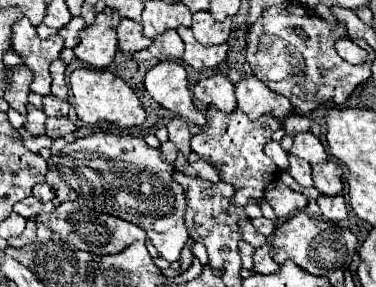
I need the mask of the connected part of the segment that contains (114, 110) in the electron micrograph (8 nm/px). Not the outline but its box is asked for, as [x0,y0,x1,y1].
[69,69,145,127]

